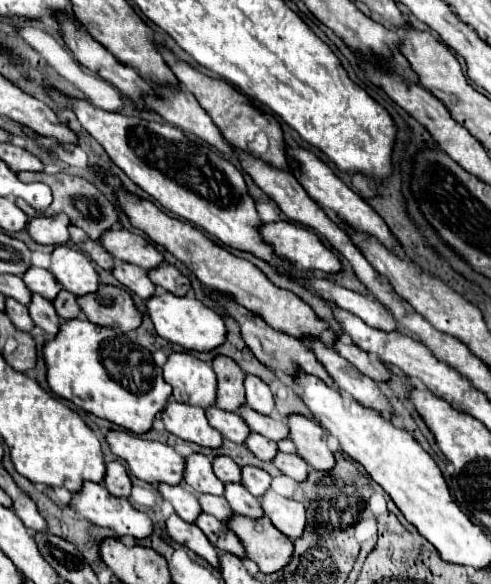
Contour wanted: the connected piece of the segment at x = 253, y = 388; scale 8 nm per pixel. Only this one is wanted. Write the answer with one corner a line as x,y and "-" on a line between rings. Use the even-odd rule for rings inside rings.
246,376
244,380
244,388
246,388
246,400
248,406
264,416
270,416
274,410
274,398
270,388
256,376

